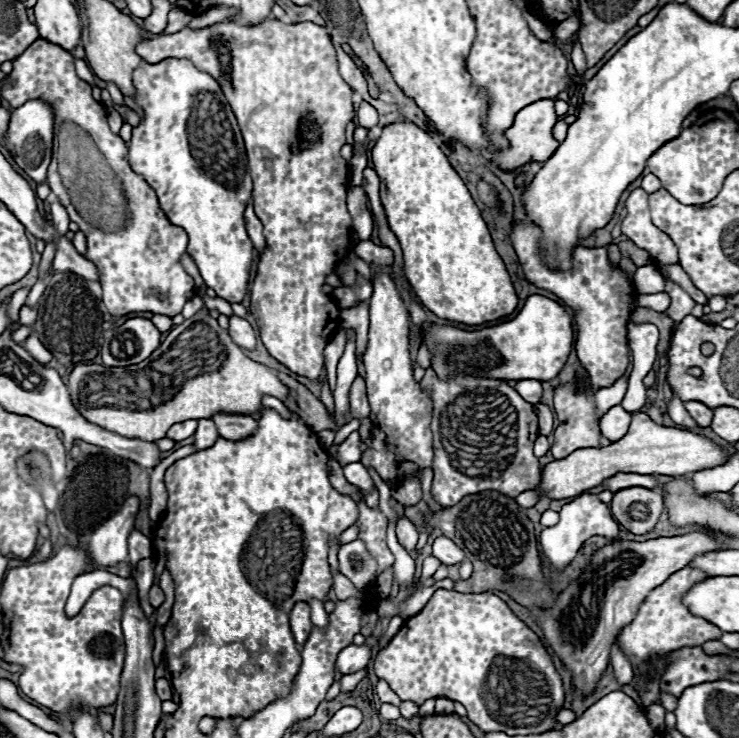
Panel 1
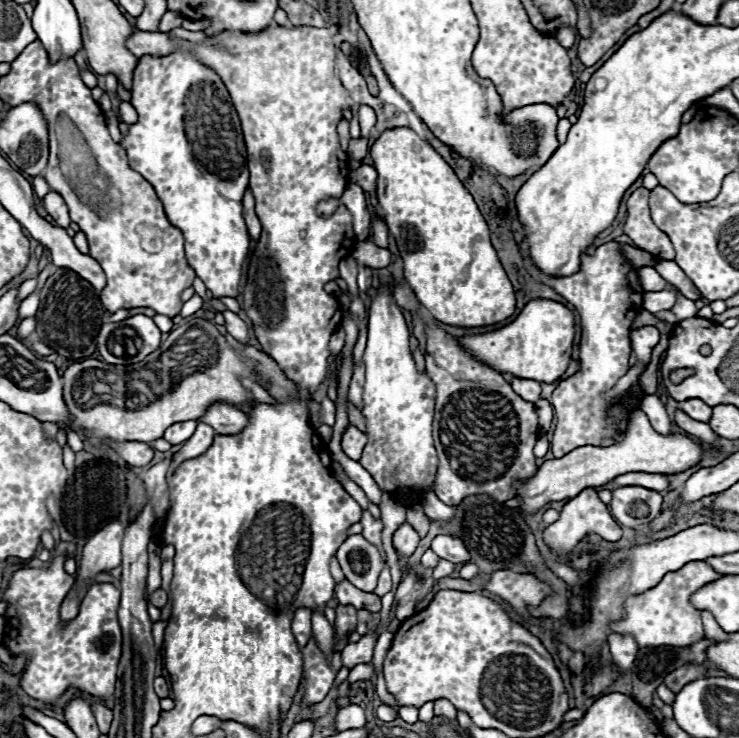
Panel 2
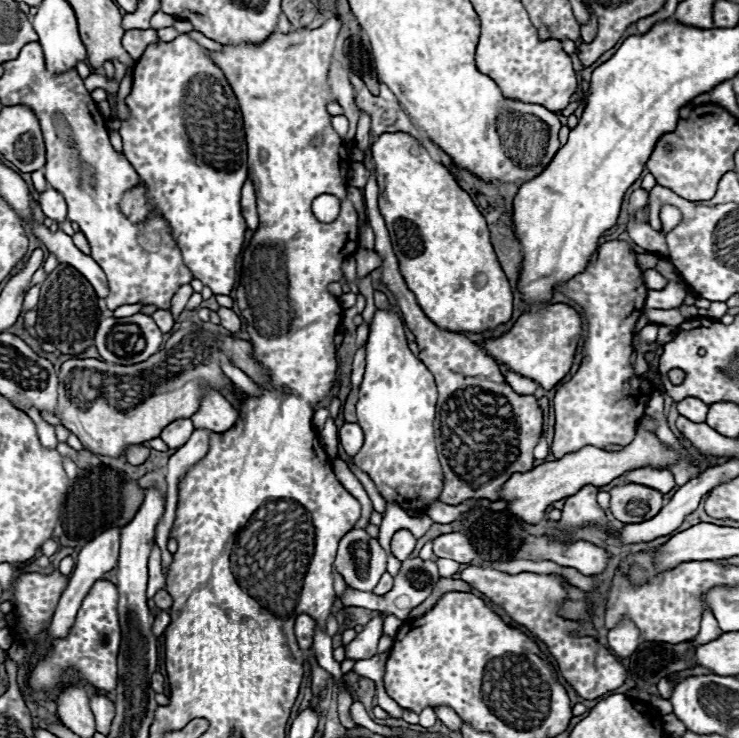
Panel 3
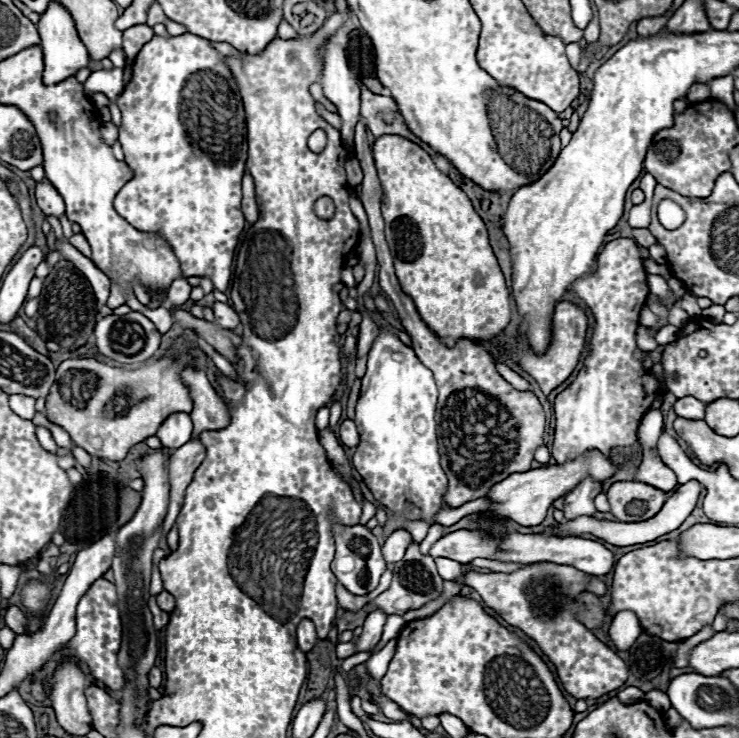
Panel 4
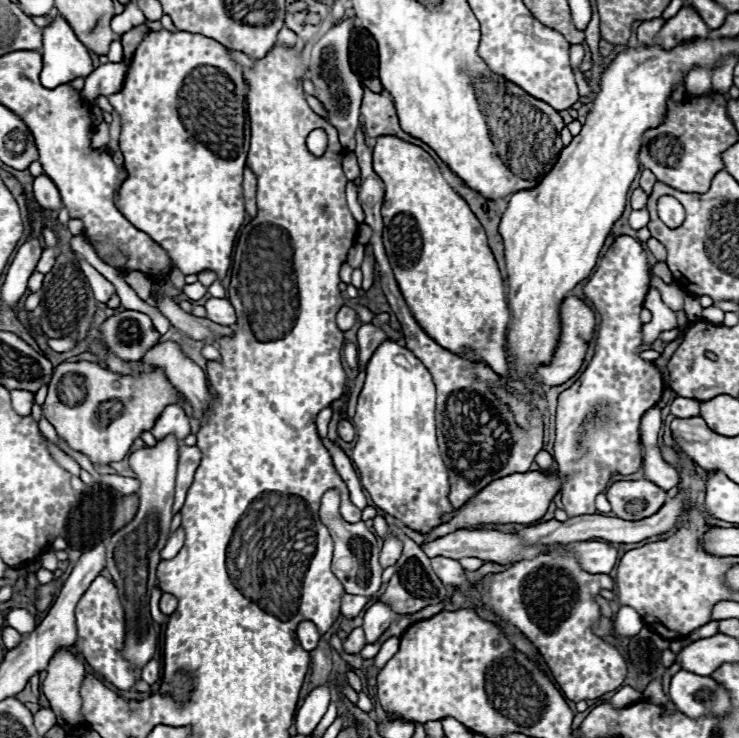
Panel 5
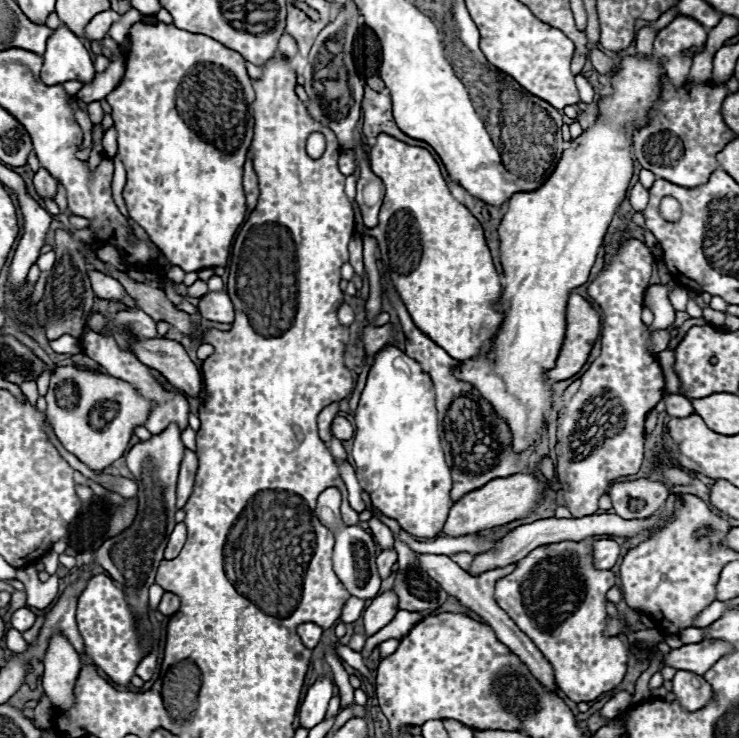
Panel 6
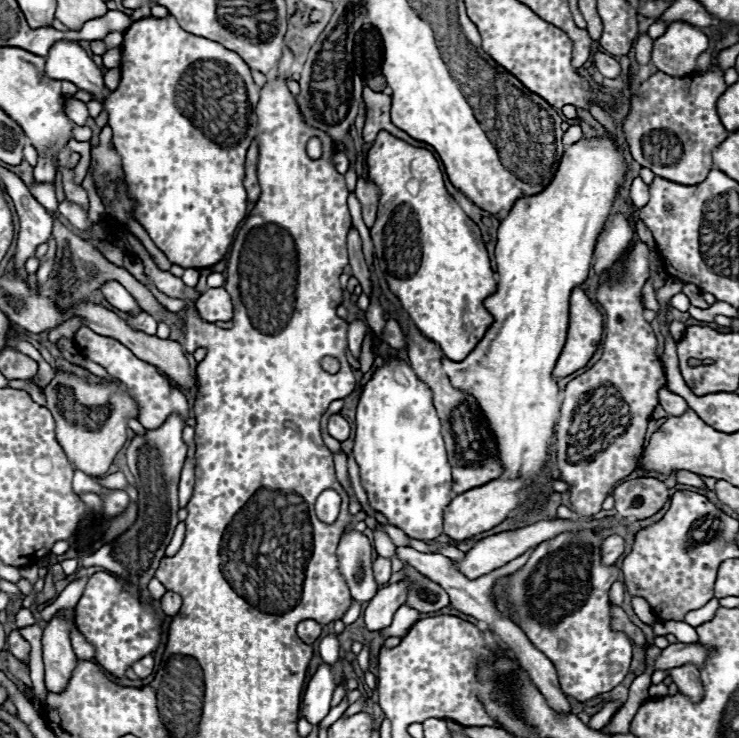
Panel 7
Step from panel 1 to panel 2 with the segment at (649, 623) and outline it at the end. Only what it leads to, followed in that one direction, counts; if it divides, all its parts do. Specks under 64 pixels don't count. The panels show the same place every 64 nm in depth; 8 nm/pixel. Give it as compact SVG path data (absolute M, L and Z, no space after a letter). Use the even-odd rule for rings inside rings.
M690 562L684 564L676 572L668 572L654 588L638 594L638 596L628 596L624 602L624 612L626 616L622 620L616 620L610 624L614 632L628 632L636 638L638 646L688 646L704 638L704 628L700 622L700 610L696 610L690 604L690 596L714 582L720 580L722 574L718 574L714 568L710 568L706 562Z

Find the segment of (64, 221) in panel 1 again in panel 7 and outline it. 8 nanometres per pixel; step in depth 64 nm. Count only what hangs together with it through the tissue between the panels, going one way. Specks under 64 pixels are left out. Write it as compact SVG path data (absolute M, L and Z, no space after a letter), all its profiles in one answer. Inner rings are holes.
M38 156L38 162L34 166L34 180L36 182L54 182L56 178L56 164L50 156Z

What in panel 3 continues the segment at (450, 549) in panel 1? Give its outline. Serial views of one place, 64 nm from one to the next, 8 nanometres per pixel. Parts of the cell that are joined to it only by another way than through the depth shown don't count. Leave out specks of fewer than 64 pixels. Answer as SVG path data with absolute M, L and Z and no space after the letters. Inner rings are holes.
M452 532L452 534L438 536L434 540L434 554L438 558L446 556L460 564L470 564L472 560L478 558L478 550L474 548L474 544L470 544L464 532Z

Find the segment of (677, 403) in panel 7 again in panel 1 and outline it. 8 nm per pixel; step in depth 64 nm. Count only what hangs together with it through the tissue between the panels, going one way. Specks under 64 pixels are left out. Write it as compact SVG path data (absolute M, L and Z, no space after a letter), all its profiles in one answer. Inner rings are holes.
M692 400L692 402L684 402L684 406L686 406L686 410L690 412L690 416L692 416L700 426L710 426L712 416L714 416L712 408L708 408L706 404L696 402L696 400Z

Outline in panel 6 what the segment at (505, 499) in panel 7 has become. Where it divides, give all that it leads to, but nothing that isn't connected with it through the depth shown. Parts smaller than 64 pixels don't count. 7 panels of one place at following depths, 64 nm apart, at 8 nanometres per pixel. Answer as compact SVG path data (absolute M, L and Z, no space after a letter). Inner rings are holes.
M526 472L512 474L506 478L494 478L482 488L468 492L466 496L462 496L458 502L452 504L442 532L446 536L468 536L470 532L482 532L486 528L502 526L512 520L524 518L538 506L538 502L544 496L544 488L546 484L542 484L534 474L526 474Z

